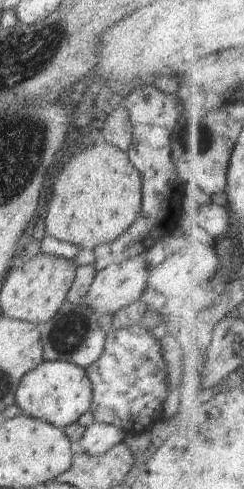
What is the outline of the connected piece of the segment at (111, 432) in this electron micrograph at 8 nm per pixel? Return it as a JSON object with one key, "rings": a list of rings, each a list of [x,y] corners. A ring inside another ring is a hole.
{"rings":[[[96,422],[88,427],[84,431],[84,435],[80,437],[80,441],[74,444],[75,450],[82,453],[88,453],[88,455],[104,455],[108,453],[114,445],[120,443],[125,438],[125,431],[104,422]]]}

